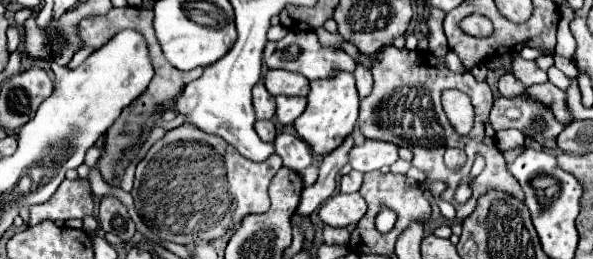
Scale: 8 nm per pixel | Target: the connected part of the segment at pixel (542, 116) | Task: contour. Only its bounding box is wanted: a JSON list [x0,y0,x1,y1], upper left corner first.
[490,96,564,148]

